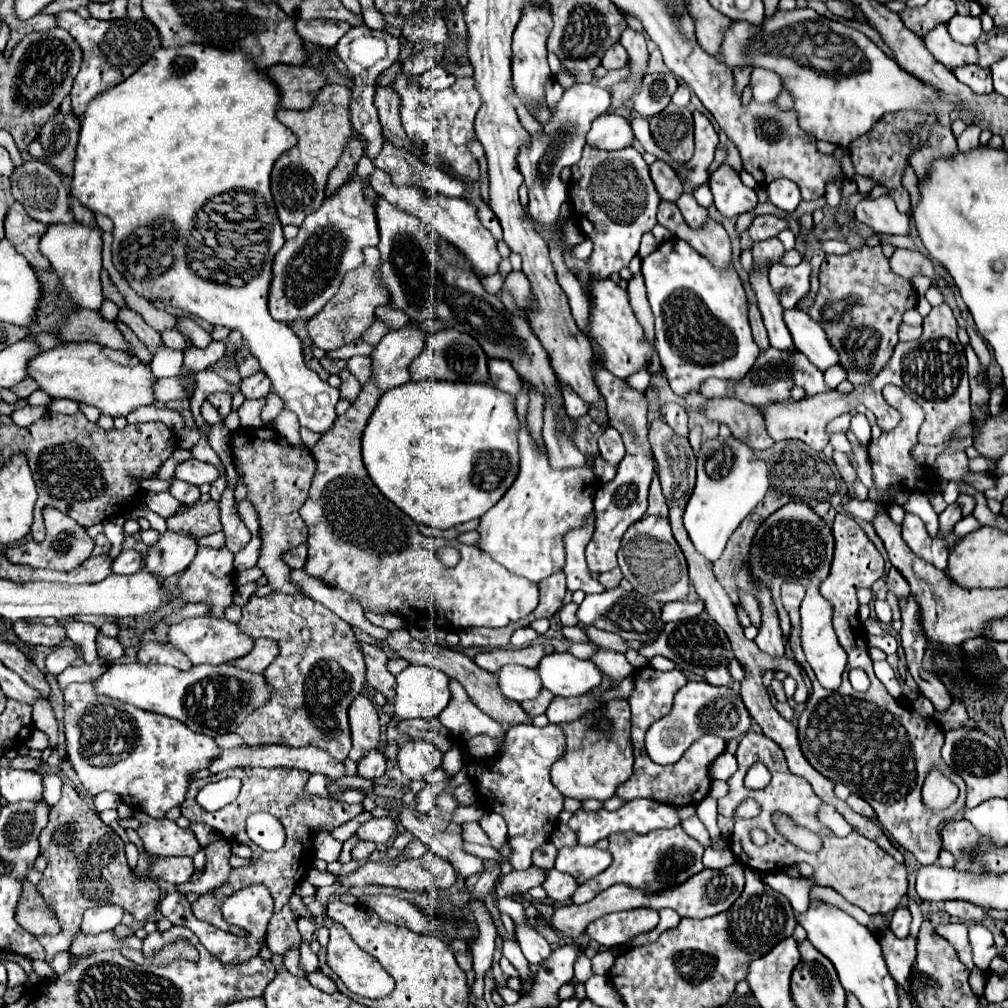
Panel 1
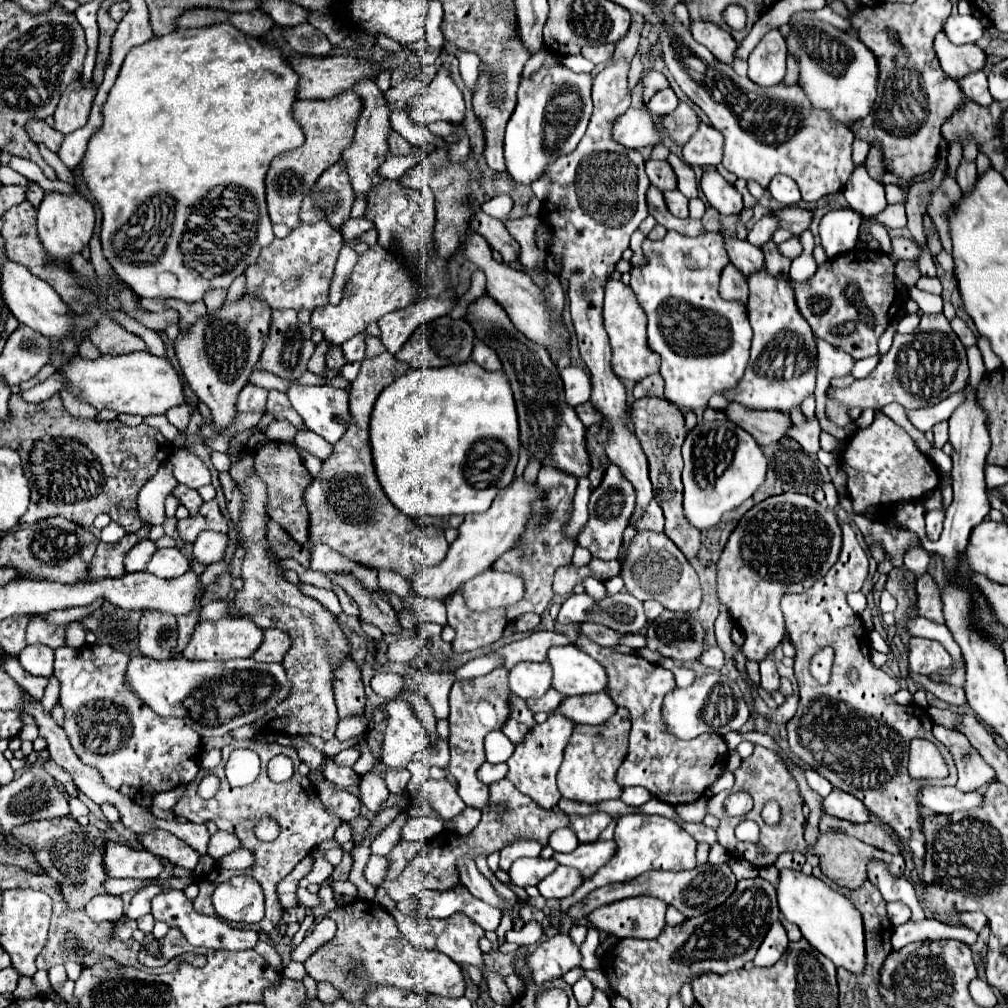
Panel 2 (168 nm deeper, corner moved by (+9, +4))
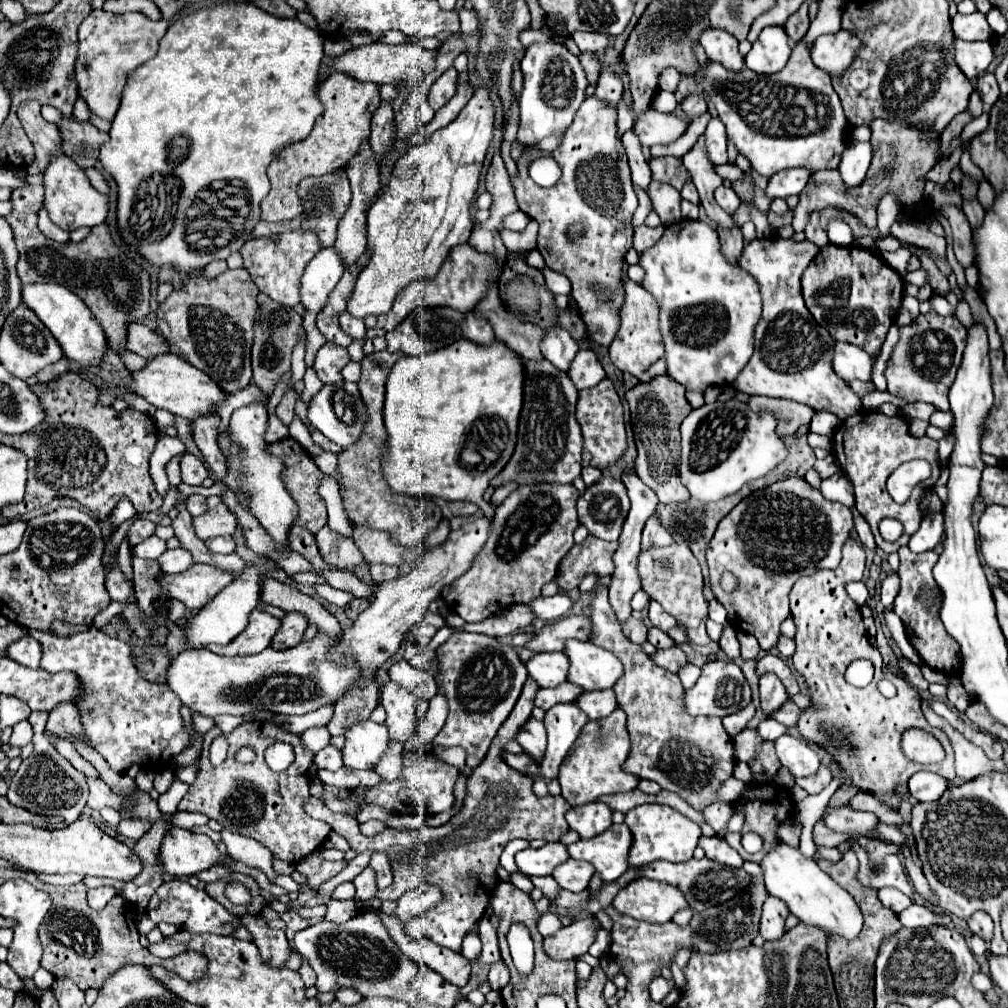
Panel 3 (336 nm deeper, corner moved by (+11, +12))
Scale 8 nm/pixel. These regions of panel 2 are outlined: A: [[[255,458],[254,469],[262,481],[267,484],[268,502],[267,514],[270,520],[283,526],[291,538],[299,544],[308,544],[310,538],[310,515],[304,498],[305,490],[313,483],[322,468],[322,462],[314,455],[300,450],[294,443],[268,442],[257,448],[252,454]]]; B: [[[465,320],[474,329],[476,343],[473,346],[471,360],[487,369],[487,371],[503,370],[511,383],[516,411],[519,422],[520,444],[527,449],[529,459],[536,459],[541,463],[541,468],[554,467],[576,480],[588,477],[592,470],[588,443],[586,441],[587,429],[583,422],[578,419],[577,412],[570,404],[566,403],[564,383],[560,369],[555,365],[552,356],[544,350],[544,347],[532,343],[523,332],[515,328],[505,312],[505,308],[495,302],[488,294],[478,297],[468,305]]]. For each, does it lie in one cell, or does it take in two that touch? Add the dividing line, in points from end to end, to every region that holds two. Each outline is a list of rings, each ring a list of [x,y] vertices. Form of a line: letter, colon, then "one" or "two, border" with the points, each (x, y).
A: two, border (296, 446), (296, 451), (305, 468), (314, 477)
B: two, border (476, 340), (485, 342), (495, 352), (502, 369)

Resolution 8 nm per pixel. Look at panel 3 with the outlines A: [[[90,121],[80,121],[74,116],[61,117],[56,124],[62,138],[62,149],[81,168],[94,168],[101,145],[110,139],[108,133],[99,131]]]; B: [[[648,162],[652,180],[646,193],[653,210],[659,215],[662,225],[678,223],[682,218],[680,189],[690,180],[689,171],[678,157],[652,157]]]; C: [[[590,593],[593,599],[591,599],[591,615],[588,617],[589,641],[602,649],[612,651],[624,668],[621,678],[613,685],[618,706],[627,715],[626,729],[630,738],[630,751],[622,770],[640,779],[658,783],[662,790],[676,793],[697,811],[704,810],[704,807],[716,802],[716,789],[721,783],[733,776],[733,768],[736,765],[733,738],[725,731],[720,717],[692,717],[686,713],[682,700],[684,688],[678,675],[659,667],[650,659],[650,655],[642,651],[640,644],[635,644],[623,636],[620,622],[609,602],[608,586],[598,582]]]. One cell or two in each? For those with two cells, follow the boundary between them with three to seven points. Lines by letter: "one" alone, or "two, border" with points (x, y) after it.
A: one
B: two, border (652, 180), (666, 182), (679, 190)
C: one

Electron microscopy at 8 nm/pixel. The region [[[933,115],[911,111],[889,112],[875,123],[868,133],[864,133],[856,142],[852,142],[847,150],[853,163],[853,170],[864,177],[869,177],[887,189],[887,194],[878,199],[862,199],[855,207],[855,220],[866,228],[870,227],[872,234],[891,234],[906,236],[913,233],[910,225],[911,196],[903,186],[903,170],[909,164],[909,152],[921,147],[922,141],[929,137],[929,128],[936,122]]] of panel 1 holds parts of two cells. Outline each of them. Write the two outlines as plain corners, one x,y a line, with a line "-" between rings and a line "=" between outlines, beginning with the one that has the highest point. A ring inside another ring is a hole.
911,111
889,112
875,123
868,133
864,133
856,142
852,142
847,150
853,163
853,170
864,177
869,177
887,189
887,196
896,204
901,213
909,214
911,210
911,196
903,186
903,170
909,164
909,152
921,147
922,141
929,137
929,128
936,122
933,115
=
887,194
878,199
862,199
855,207
855,220
864,228
868,225
872,234
906,236
913,233
909,214
901,213

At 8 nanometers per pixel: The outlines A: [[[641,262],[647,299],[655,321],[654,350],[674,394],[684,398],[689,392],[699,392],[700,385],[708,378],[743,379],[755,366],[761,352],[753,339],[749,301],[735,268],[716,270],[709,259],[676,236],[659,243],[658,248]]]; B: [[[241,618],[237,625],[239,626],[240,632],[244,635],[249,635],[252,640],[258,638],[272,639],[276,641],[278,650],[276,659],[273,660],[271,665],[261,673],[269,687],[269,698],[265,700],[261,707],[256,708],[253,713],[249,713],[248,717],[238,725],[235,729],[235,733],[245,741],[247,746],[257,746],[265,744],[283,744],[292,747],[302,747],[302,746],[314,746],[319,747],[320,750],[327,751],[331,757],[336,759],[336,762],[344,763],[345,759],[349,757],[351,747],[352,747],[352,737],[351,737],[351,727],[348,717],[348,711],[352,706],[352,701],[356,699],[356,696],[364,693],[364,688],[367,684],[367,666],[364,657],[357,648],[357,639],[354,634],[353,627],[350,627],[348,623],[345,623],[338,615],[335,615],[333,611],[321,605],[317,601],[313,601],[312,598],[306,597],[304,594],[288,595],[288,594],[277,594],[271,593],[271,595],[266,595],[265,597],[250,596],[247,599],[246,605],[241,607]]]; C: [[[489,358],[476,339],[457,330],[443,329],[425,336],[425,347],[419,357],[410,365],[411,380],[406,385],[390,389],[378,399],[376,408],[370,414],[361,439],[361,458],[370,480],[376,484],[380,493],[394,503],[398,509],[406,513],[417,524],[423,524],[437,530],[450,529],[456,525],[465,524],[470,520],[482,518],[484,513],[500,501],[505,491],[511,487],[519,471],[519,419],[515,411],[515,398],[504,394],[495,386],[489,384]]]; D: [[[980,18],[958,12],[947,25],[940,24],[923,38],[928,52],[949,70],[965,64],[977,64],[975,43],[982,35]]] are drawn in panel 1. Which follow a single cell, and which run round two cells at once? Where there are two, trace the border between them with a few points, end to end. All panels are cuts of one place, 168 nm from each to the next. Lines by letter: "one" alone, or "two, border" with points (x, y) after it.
A: one
B: one
C: two, border (411, 380), (434, 378), (441, 381), (488, 382)
D: two, border (947, 25), (947, 31), (955, 40), (961, 44), (974, 45)

